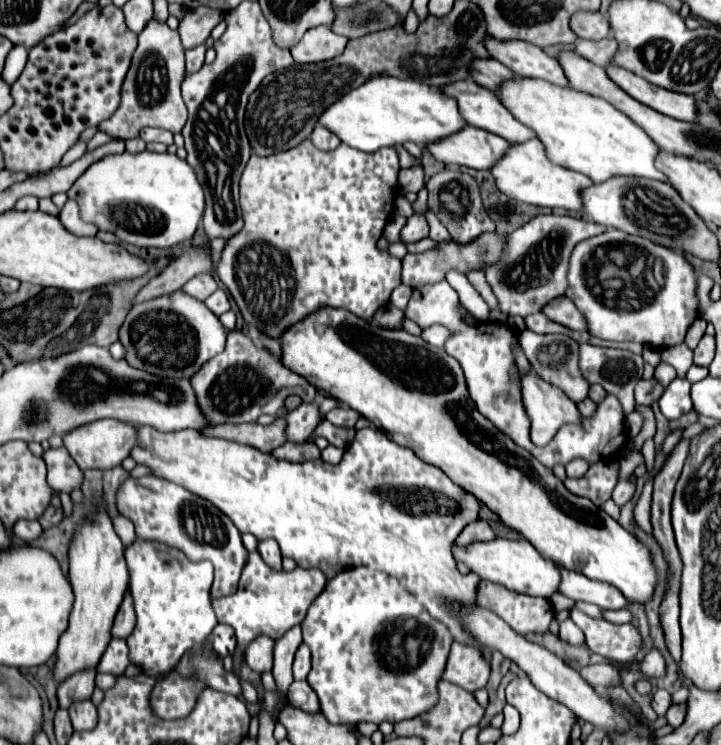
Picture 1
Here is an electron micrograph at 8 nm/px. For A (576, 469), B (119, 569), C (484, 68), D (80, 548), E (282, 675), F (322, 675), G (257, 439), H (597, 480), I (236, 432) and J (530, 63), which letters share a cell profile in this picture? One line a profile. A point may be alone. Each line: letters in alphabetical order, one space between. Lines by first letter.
A
B D
C
E
F
G I
H
J

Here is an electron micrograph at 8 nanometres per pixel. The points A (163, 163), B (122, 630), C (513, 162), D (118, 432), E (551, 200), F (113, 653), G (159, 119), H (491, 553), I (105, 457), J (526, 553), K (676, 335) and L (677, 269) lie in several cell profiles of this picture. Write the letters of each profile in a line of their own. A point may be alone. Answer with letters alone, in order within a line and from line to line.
A
B
C E
D I
F
G
H J
K L

